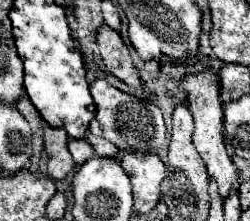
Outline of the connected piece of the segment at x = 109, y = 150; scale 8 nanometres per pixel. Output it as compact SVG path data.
M90 132L86 134L86 140L92 144L92 148L94 148L98 158L116 158L118 156L118 148L112 142L108 142L104 138L96 138Z

